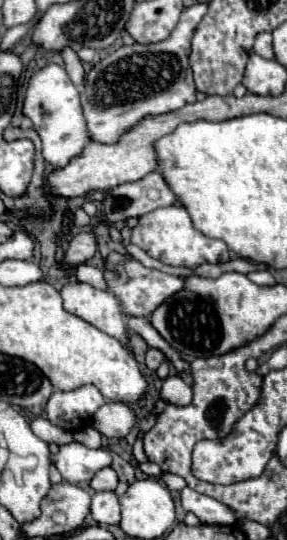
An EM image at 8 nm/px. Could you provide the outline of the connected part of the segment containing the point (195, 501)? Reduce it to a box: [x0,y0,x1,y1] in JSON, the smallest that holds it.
[181,486,237,524]

